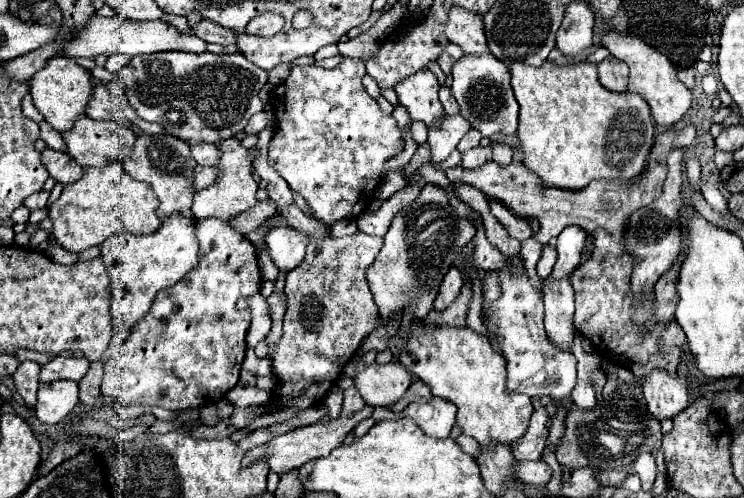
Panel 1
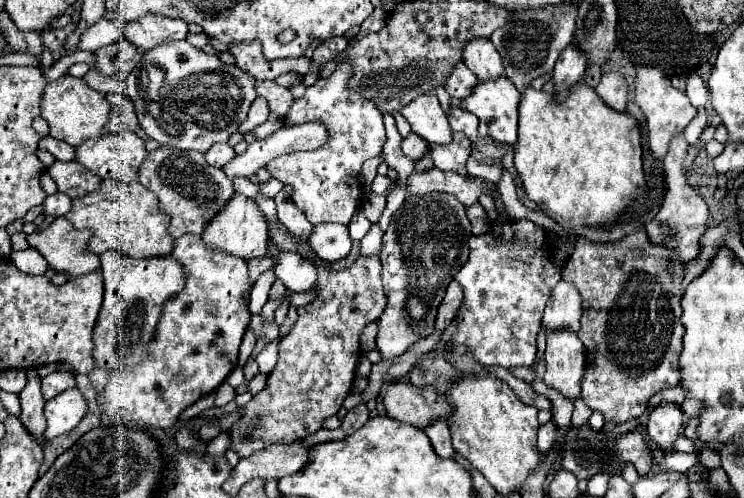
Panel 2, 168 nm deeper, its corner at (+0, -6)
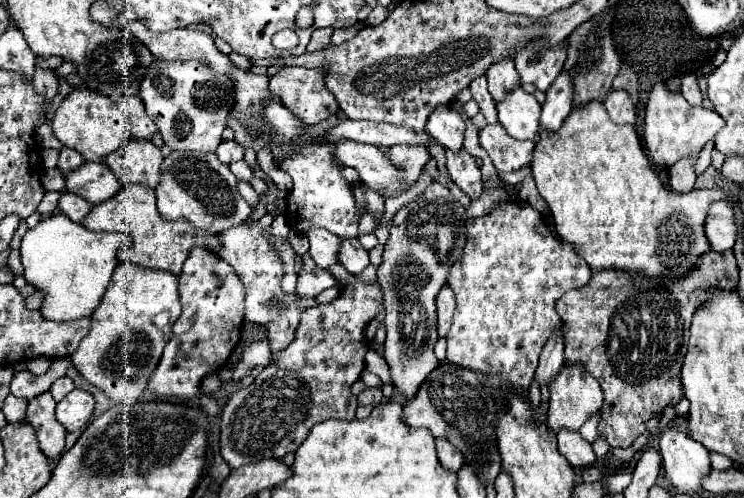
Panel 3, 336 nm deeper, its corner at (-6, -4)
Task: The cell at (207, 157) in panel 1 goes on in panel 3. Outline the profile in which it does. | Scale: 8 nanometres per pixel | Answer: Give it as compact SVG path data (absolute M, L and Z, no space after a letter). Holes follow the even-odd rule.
M228 140L228 142L222 142L222 144L216 148L216 154L218 154L218 160L220 160L222 164L232 164L232 162L242 160L244 148L242 148L238 142Z

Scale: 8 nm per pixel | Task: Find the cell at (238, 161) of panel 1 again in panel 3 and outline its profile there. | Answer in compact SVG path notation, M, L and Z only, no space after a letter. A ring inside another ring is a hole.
M262 216L258 222L240 222L226 232L222 232L218 256L228 262L246 288L246 320L264 324L268 330L268 342L272 352L284 350L296 336L296 328L300 322L300 314L294 304L294 296L286 296L280 288L280 280L284 276L284 262L278 256L276 248L270 244L270 238L264 234L272 224L272 216Z

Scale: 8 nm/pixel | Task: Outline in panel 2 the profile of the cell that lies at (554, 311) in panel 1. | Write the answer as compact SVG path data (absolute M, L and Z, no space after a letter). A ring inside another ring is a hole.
M556 330L548 334L546 346L546 386L554 388L568 400L576 400L580 396L580 382L586 366L586 354L576 332Z

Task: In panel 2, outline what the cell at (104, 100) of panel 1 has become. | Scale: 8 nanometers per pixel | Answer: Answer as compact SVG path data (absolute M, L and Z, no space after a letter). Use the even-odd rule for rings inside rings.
M114 92L114 94L106 94L106 100L110 104L110 120L108 120L108 132L122 132L122 130L132 130L136 132L140 128L136 112L134 112L134 104L128 98L128 94L124 92Z

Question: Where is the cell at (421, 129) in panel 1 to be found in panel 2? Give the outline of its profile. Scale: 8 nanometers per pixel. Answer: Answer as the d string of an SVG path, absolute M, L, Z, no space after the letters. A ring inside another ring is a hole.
M410 134L408 138L402 140L402 154L408 156L410 160L418 162L426 152L428 152L428 142L422 140L418 134Z

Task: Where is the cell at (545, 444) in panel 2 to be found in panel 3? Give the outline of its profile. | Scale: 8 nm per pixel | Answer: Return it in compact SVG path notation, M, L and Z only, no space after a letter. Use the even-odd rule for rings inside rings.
M560 430L556 434L558 438L558 452L576 468L586 468L592 466L596 460L596 454L592 446L574 430Z

